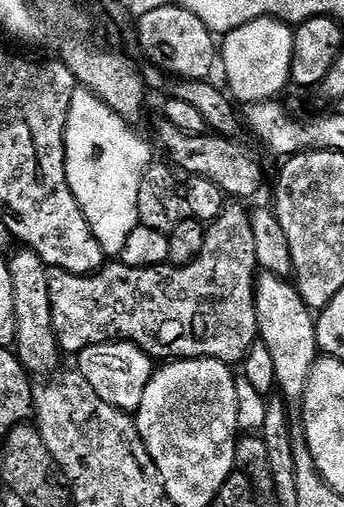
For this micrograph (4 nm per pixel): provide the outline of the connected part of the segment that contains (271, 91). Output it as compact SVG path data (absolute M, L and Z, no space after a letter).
M261 17L225 34L220 41L220 69L226 72L229 96L238 103L275 100L278 92L291 84L293 54L294 29L277 17Z

